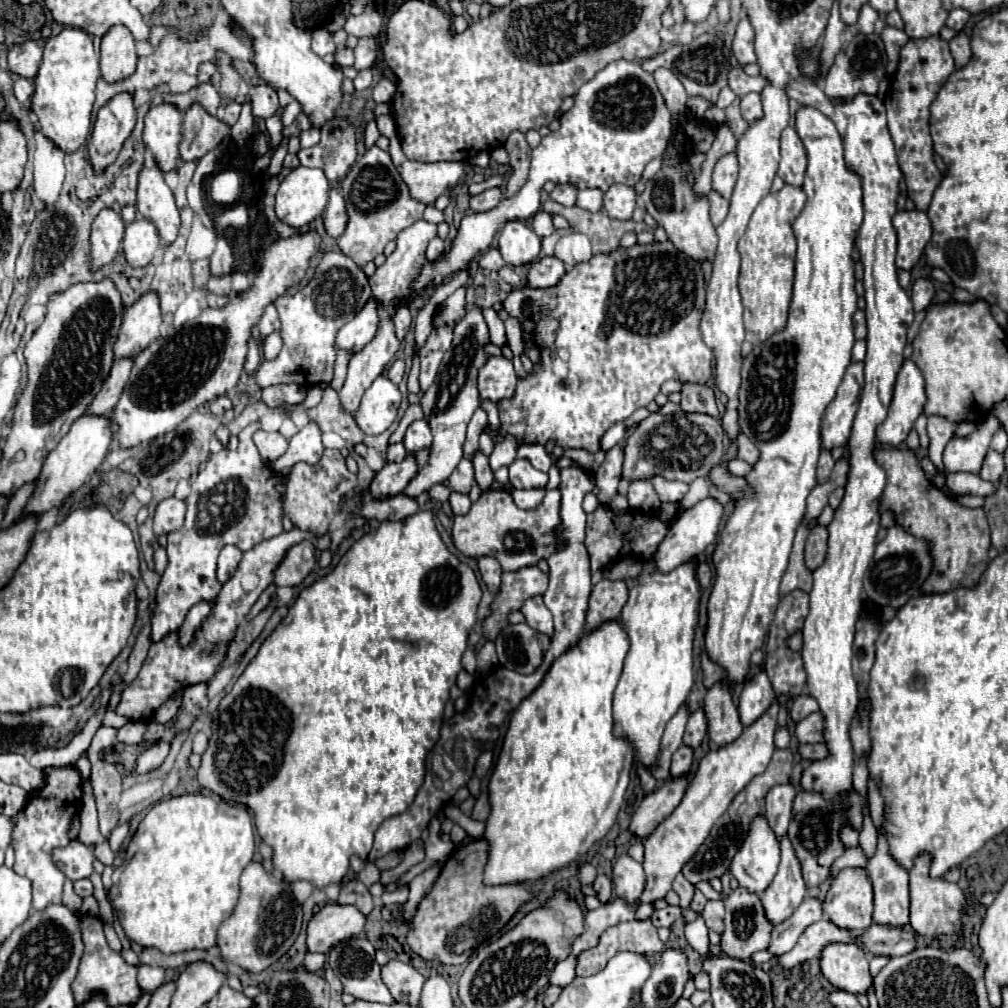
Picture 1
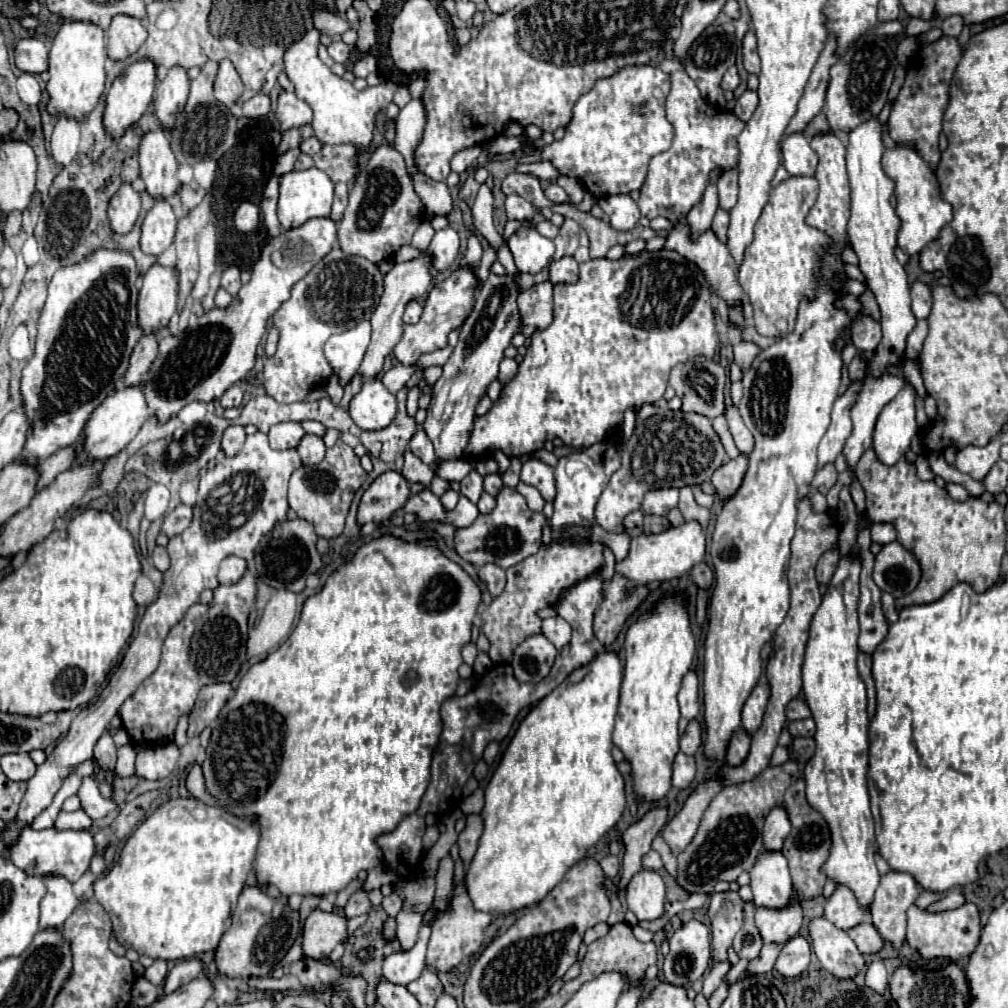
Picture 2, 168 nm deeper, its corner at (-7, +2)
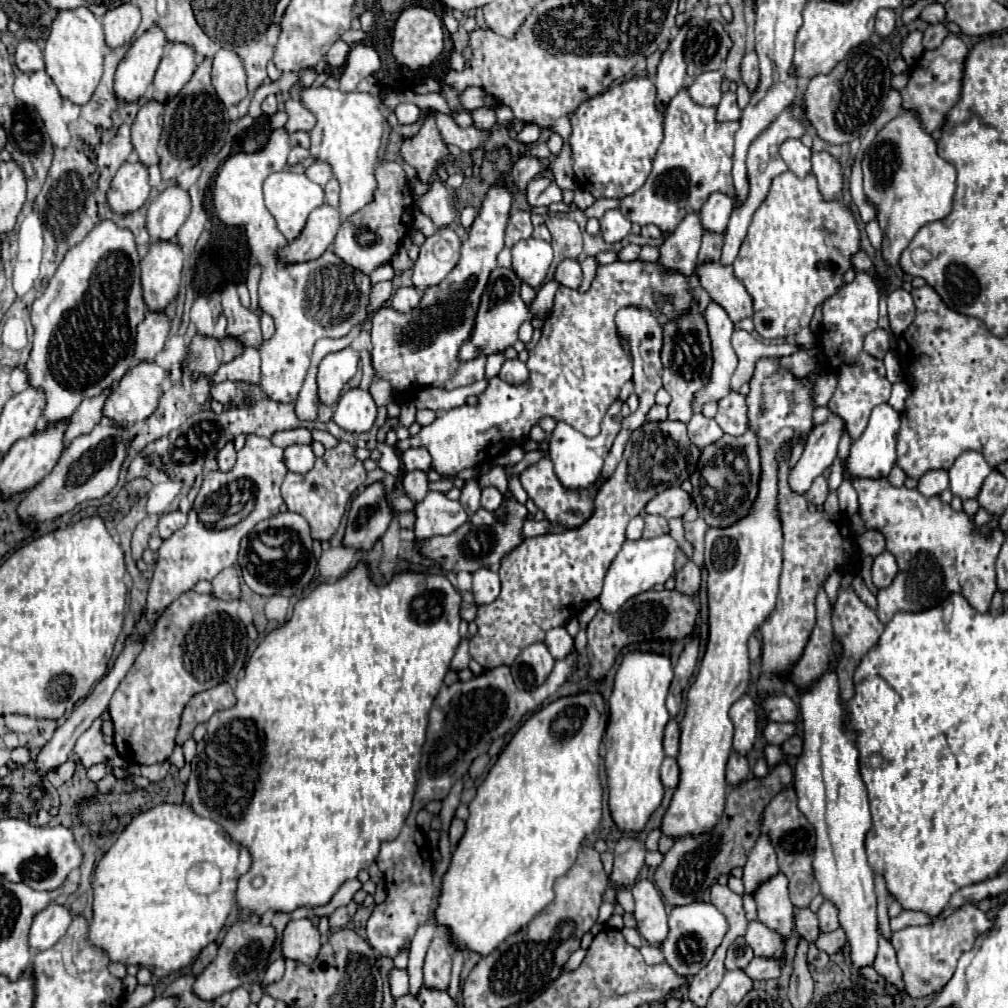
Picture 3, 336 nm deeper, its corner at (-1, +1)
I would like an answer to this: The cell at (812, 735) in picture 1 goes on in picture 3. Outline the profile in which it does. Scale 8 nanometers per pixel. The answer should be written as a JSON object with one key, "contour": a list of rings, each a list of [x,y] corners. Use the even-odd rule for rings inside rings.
{"contour":[[[769,722],[763,730],[763,736],[769,744],[777,744],[781,746],[789,736],[795,734],[795,726],[793,724],[777,724],[777,722]]]}

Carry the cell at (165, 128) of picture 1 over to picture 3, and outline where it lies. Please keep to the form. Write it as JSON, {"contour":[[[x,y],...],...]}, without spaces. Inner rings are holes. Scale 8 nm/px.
{"contour":[[[173,42],[167,46],[167,52],[155,74],[155,92],[153,98],[159,102],[167,102],[177,96],[177,92],[189,82],[197,68],[197,54],[189,44]]]}

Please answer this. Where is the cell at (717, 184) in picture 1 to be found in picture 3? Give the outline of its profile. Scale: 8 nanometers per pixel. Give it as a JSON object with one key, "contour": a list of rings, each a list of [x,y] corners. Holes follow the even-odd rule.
{"contour":[[[711,194],[709,200],[703,204],[699,218],[705,232],[725,232],[729,216],[733,210],[733,200],[725,194]]]}

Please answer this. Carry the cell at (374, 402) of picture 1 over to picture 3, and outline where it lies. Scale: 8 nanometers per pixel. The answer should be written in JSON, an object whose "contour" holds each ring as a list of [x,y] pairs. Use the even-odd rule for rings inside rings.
{"contour":[[[353,388],[343,392],[337,402],[333,422],[347,432],[369,432],[377,416],[377,406],[369,392]]]}

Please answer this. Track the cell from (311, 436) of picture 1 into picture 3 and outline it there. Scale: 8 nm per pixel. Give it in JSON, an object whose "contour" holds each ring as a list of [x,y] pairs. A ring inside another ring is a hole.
{"contour":[[[295,444],[295,446],[289,446],[285,450],[285,466],[289,472],[297,472],[297,474],[305,474],[313,468],[315,464],[315,454],[311,450],[311,446],[307,444]]]}

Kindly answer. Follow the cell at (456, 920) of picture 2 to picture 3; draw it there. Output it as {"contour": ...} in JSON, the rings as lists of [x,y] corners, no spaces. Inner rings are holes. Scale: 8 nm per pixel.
{"contour":[[[433,938],[423,970],[425,970],[425,988],[447,990],[451,978],[451,948],[445,938]]]}

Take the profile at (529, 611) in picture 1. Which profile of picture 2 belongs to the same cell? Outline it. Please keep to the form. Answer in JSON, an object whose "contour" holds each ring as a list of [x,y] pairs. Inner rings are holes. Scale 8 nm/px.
{"contour":[[[559,615],[551,617],[551,619],[543,619],[541,631],[557,649],[567,645],[571,639],[571,625],[565,619],[561,619]]]}

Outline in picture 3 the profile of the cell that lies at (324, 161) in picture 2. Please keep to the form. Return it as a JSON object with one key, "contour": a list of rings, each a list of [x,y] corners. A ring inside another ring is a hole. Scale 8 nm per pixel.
{"contour":[[[317,160],[313,166],[309,166],[309,168],[305,170],[305,174],[307,174],[309,180],[313,180],[313,182],[319,184],[319,186],[325,186],[325,184],[333,178],[331,166],[325,164],[325,162],[319,162],[319,160]]]}

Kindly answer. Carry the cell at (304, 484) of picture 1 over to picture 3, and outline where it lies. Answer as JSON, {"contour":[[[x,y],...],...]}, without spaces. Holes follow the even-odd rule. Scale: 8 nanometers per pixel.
{"contour":[[[339,442],[337,448],[327,450],[321,458],[317,458],[315,468],[307,474],[293,474],[289,472],[283,480],[281,494],[291,512],[301,514],[309,526],[311,526],[311,536],[315,540],[329,540],[337,528],[339,522],[345,514],[345,506],[351,498],[351,494],[365,482],[365,468],[363,462],[355,456],[355,448],[347,442]]]}

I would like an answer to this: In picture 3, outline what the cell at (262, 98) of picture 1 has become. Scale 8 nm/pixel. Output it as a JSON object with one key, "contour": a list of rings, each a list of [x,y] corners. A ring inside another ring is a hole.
{"contour":[[[287,100],[285,102],[285,110],[289,114],[289,120],[285,124],[285,128],[289,132],[297,132],[297,130],[303,130],[303,132],[311,132],[313,126],[315,126],[315,116],[299,102],[299,100]]]}

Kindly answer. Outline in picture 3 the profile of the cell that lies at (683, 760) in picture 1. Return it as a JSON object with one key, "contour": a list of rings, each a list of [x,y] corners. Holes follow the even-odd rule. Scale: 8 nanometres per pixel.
{"contour":[[[665,758],[661,766],[661,782],[665,788],[677,788],[679,784],[679,766],[675,758]]]}

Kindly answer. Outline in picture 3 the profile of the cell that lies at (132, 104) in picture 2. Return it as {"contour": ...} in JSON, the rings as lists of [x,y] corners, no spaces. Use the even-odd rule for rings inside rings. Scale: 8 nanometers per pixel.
{"contour":[[[153,26],[135,38],[115,74],[115,94],[125,102],[135,102],[151,90],[157,64],[161,62],[167,38],[161,26]]]}

